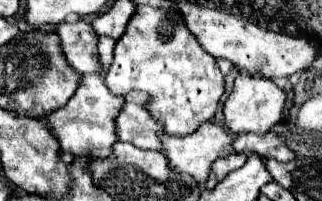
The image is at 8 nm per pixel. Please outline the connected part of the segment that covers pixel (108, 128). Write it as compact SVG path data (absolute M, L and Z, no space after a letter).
M100 38L98 50L100 50L102 70L92 72L92 74L84 74L78 84L78 90L62 108L52 110L52 112L44 112L42 116L38 116L40 120L46 122L48 130L54 134L54 138L60 146L60 152L72 152L74 156L88 154L92 158L106 158L106 154L110 152L110 146L116 142L114 114L118 114L118 106L122 106L122 96L114 96L104 82L104 74L108 72L110 64L112 64L114 44L116 42L112 38Z

